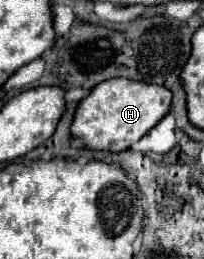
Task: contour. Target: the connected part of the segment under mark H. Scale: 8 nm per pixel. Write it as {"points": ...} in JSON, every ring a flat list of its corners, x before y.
{"points":[[111,78,97,84,91,94,79,102,71,134,75,138,83,138,85,146,91,150,127,150,169,114,171,100,173,94,163,86,133,82,129,78]]}

